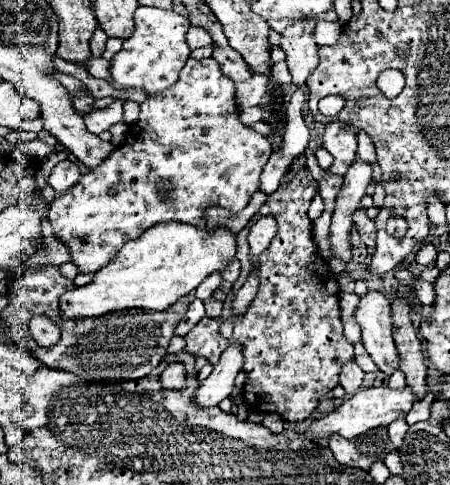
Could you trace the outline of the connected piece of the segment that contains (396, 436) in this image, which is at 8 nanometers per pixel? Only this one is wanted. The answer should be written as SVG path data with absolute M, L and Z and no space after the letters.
M398 418L398 420L394 420L394 422L388 426L390 440L392 440L392 444L394 444L396 448L400 448L400 444L404 442L404 434L406 434L406 430L408 430L408 424L406 424L404 418Z

